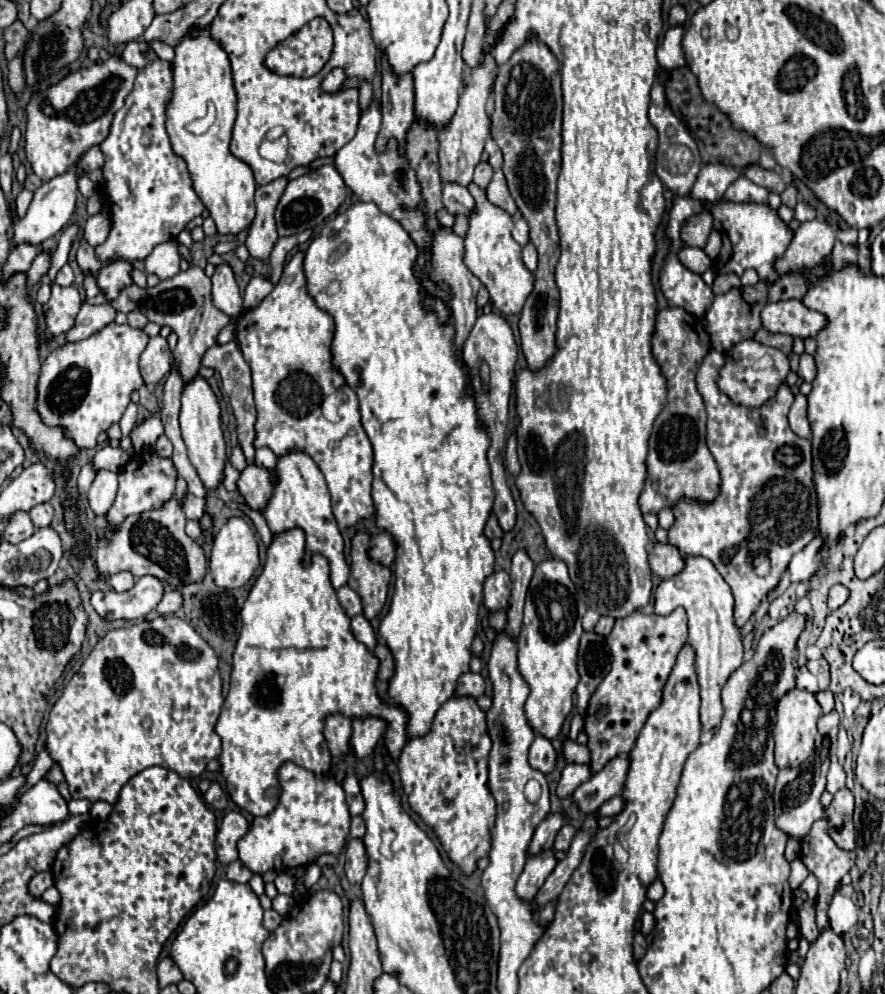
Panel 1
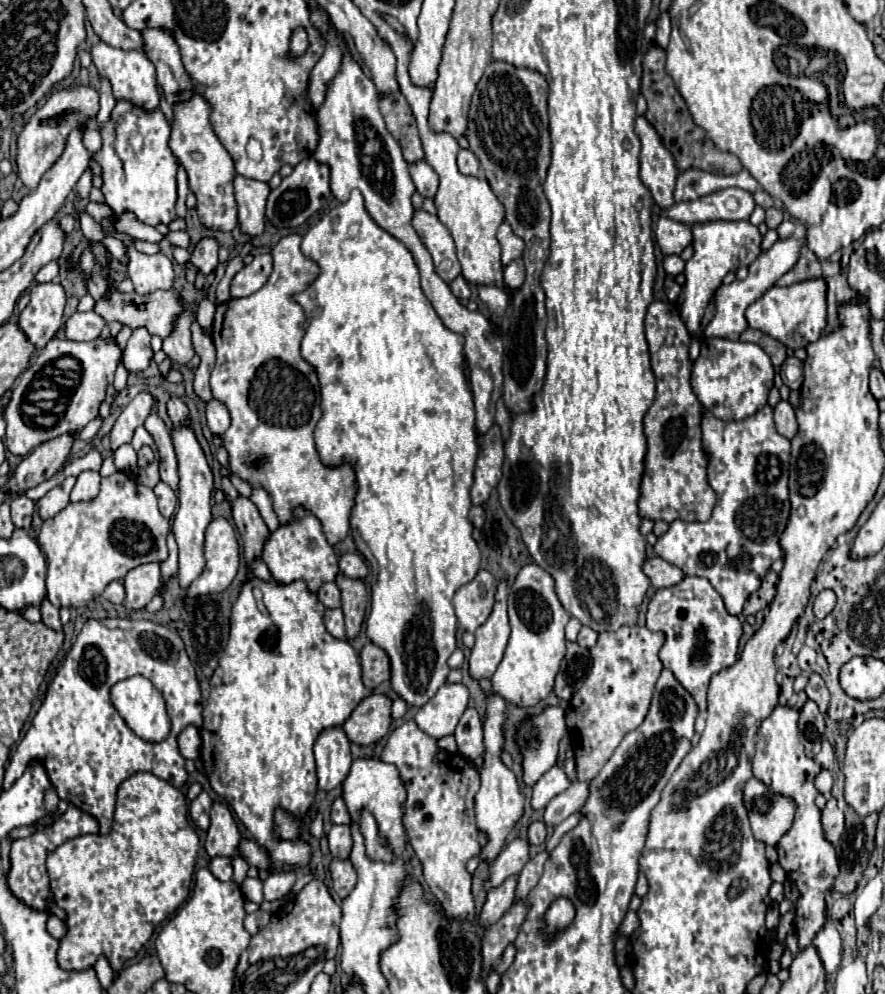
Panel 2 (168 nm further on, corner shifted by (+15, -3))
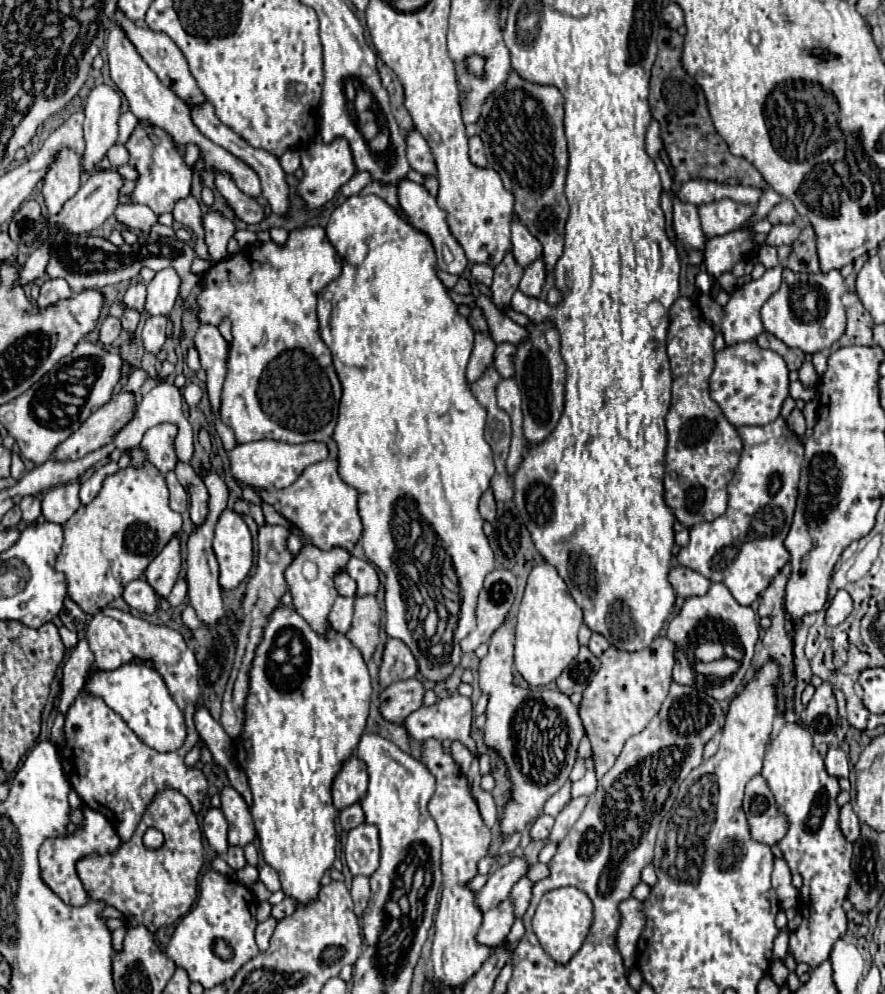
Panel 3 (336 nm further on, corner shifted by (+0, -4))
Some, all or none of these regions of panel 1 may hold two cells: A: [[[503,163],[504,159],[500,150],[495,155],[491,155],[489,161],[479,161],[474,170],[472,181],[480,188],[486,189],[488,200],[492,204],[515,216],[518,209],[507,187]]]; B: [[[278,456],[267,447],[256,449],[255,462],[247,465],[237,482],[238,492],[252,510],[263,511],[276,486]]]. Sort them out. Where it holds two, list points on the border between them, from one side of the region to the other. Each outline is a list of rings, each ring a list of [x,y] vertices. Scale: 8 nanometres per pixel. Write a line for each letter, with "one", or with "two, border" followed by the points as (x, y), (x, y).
A: two, border (488, 161), (493, 172), (486, 188)
B: two, border (254, 464), (264, 467), (268, 471), (270, 482), (274, 486)

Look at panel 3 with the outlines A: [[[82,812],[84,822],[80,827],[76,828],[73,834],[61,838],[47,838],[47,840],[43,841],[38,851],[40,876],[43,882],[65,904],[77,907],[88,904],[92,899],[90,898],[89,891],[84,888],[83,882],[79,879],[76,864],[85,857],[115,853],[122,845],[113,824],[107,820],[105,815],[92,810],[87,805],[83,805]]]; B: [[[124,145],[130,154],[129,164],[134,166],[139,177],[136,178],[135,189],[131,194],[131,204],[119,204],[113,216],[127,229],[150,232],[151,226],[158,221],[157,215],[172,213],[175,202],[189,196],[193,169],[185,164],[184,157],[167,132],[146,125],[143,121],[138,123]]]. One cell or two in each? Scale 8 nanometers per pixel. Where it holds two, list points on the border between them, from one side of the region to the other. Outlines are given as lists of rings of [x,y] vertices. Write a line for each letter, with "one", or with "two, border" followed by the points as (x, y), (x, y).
A: one
B: two, border (131, 202), (144, 203), (156, 215)

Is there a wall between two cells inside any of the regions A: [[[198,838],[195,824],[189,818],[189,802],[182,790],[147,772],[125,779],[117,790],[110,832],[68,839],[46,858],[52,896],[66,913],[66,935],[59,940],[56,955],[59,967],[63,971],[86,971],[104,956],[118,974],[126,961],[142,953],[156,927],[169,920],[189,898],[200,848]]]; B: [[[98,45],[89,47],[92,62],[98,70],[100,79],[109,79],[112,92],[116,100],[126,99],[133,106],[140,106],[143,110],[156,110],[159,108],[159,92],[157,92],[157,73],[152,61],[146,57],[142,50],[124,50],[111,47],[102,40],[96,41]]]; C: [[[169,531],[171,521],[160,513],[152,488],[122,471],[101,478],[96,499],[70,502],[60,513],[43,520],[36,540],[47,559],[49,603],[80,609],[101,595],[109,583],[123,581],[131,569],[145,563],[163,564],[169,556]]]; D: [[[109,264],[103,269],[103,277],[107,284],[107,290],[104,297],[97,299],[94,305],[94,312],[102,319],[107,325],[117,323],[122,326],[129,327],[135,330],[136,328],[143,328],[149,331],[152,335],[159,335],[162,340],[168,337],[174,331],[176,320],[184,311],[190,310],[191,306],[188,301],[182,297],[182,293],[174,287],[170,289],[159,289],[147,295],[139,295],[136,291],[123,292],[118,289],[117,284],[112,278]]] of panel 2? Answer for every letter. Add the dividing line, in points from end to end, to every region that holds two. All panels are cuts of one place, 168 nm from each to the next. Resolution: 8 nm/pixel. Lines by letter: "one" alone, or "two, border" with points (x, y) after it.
A: one
B: one
C: one
D: one

